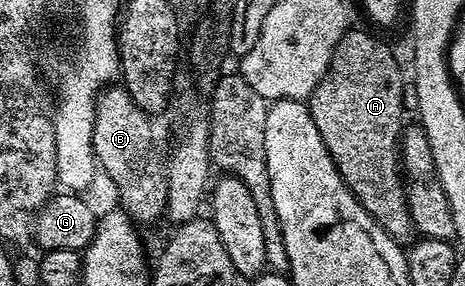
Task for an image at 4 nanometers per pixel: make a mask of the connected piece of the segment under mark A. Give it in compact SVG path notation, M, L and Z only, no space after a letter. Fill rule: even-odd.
M346 31L338 40L325 77L307 97L309 113L353 196L398 242L415 236L399 159L405 80L393 52L369 32Z

